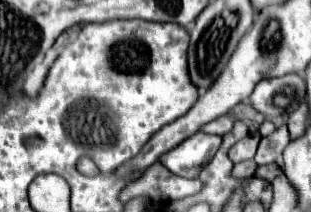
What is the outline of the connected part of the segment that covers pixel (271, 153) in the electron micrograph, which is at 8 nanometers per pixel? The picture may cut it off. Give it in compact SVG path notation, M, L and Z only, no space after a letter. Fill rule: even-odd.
M280 126L276 128L272 134L264 136L258 144L258 150L256 150L256 156L254 156L254 162L258 166L264 166L264 164L272 164L272 162L278 162L278 158L282 156L282 150L286 148L286 144L290 142L290 132L288 132L288 126Z

